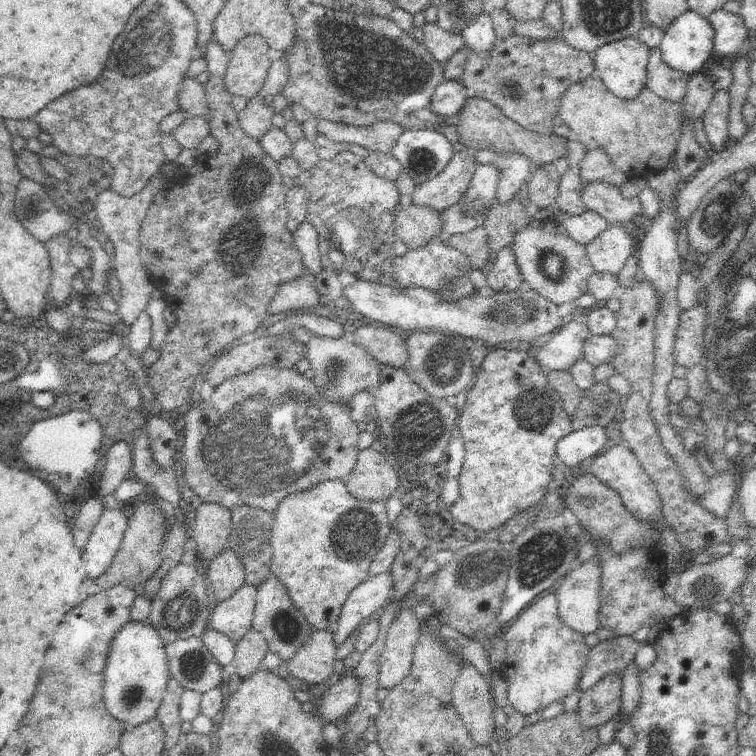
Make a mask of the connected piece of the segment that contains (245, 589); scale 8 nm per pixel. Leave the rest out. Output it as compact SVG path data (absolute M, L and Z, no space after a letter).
M244 583L233 597L216 605L208 624L236 645L253 628L256 603L257 588Z

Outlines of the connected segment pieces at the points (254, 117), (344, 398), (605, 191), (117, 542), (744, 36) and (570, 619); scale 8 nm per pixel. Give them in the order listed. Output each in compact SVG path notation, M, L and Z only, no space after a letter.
M256 95L247 102L246 107L238 113L242 130L259 141L272 127L272 106L264 102L262 95Z
M314 335L306 342L306 348L305 356L311 366L309 375L327 401L346 407L358 392L368 390L372 394L370 389L375 385L378 388L382 364L350 337L331 339Z
M584 183L583 201L588 211L597 212L611 225L634 220L644 213L638 197L625 199L619 188L608 183Z
M125 507L104 510L100 516L81 553L87 583L94 582L97 576L110 568L128 528L128 521L128 509Z
M724 9L713 12L708 20L714 27L714 56L728 59L730 54L737 54L747 45L750 31L743 16L726 12Z
M598 552L589 560L579 564L564 580L554 588L558 597L559 616L566 626L582 634L592 634L601 628L599 619L601 600L600 589L603 577L603 566Z

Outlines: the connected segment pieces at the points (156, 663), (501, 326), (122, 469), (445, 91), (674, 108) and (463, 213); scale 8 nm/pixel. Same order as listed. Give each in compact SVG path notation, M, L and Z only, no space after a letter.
M128 621L113 640L107 663L104 669L103 699L107 711L129 728L147 723L156 718L162 699L165 696L166 685L169 678L169 666L165 651L166 642L156 632L156 629L148 622L133 623Z
M357 279L354 284L343 288L344 298L350 300L353 313L359 317L384 322L396 330L440 331L454 336L464 336L468 340L486 341L498 348L498 344L519 342L522 346L536 338L557 332L566 321L558 315L558 305L539 295L534 289L507 293L486 293L470 291L464 298L448 302L440 300L429 290L395 289L371 281Z
M128 442L115 444L107 454L108 462L101 479L102 490L98 492L100 498L107 494L114 494L119 484L132 474L133 452Z
M461 79L443 80L432 95L431 109L441 117L455 119L471 96Z
M596 75L566 90L559 116L586 150L604 149L614 166L630 179L647 178L662 171L673 158L685 126L682 103L660 98L647 86L636 98L621 99L612 94Z
M478 165L465 195L441 214L444 237L467 233L482 226L497 200L501 170L496 165Z

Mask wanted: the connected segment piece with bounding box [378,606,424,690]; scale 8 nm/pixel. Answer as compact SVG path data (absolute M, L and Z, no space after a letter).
M400 608L395 621L388 629L385 647L379 658L379 688L392 690L410 674L415 646L420 641L419 632L424 621L414 615L414 610Z

